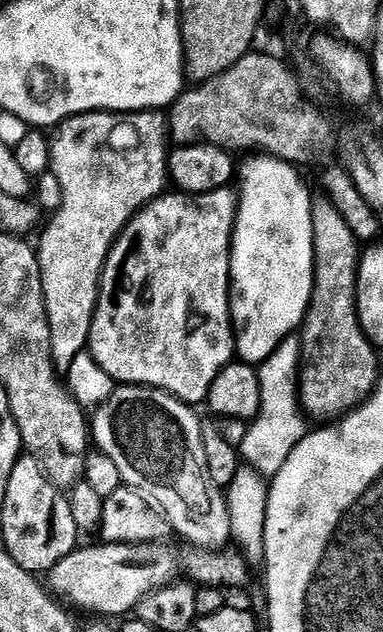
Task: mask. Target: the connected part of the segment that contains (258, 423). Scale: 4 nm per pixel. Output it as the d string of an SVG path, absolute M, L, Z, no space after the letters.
M291 337L284 339L278 349L257 367L261 381L261 409L250 420L241 453L246 464L264 477L281 473L281 465L289 461L289 453L293 453L296 445L309 433L309 419L299 401L301 347L293 340Z

